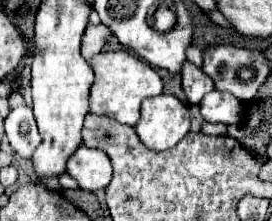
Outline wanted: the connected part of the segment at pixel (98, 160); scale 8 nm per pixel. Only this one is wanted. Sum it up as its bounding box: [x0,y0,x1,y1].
[66,146,112,192]

